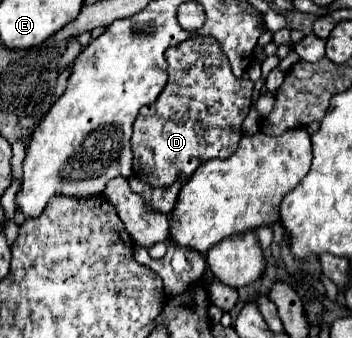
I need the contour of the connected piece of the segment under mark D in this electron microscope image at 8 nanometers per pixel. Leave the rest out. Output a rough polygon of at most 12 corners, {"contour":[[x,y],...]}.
{"contour":[[211,36],[169,48],[141,108],[135,176],[189,180],[239,146],[253,82]]}

